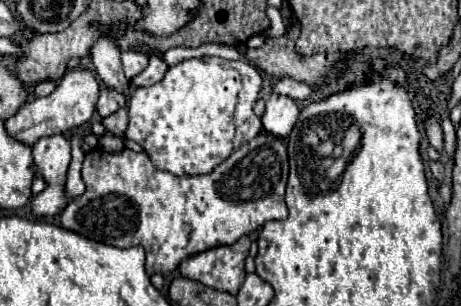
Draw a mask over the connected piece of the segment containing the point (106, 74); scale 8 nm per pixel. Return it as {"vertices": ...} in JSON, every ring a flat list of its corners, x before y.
{"vertices":[[108,32,92,46,92,62,96,66,96,72,100,76,100,80,126,96,126,106,130,102,130,94,132,94,132,86,126,80,124,72,122,72,122,64,120,64,120,50,116,48,116,44,112,44,112,36,108,36]]}

